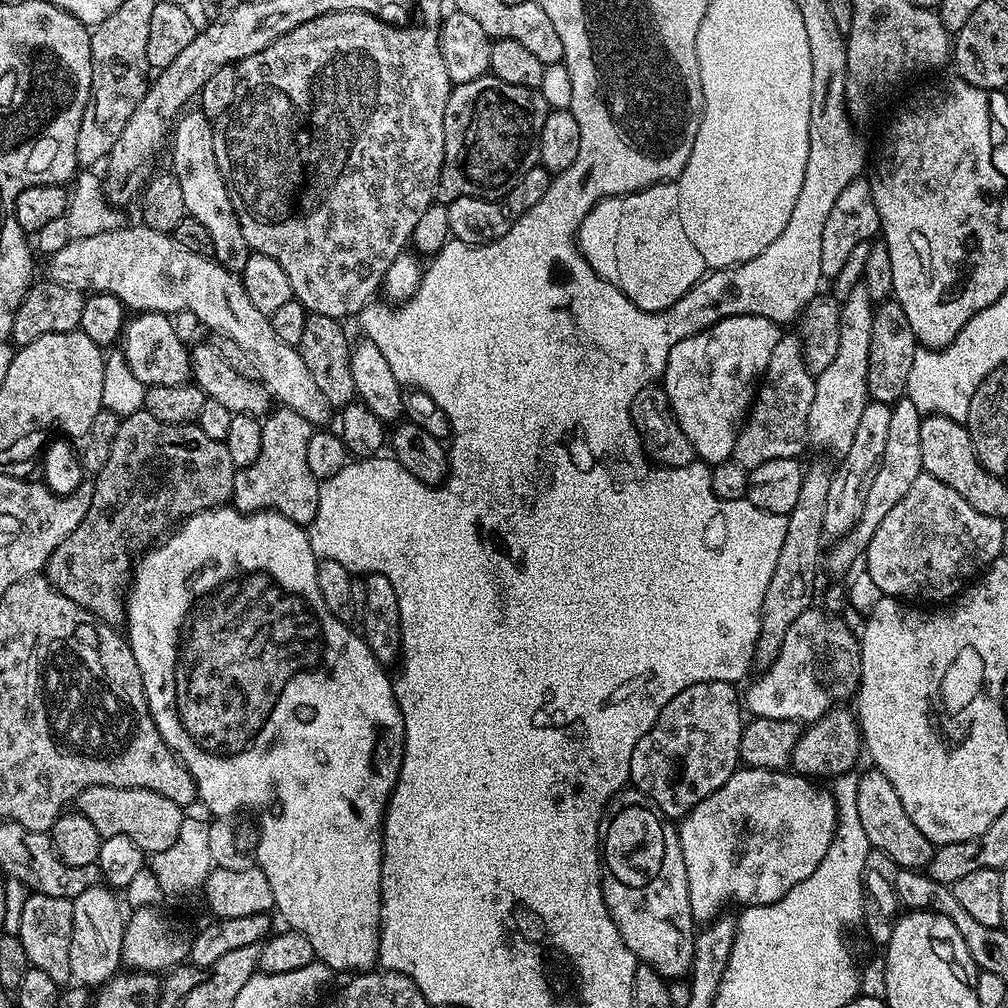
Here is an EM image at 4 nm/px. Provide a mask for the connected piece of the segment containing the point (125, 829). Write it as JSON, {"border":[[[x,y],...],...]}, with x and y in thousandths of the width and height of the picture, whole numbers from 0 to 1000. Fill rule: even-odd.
{"border":[[[89,780],[83,782],[73,794],[74,805],[80,806],[97,823],[100,831],[104,829],[127,829],[139,842],[145,846],[160,845],[172,837],[177,831],[177,823],[181,823],[181,815],[185,813],[185,806],[180,799],[169,796],[161,788],[144,782],[114,782],[113,780]]]}

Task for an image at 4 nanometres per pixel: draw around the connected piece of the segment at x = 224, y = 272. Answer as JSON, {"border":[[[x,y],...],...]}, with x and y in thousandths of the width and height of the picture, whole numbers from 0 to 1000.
{"border":[[[120,224],[80,238],[71,236],[62,248],[50,254],[51,277],[58,282],[70,282],[80,288],[94,288],[99,292],[116,294],[128,307],[139,306],[135,308],[172,312],[171,310],[179,310],[184,306],[188,313],[195,313],[204,324],[218,327],[221,334],[236,339],[242,347],[248,347],[248,351],[256,355],[257,376],[281,404],[300,411],[300,415],[304,415],[312,423],[324,422],[321,420],[328,413],[330,416],[331,402],[315,383],[315,379],[312,379],[297,344],[280,339],[280,335],[272,331],[268,314],[260,312],[260,308],[256,308],[256,304],[248,300],[248,292],[244,292],[241,277],[235,271],[220,265],[210,254],[201,254],[188,248],[174,233],[142,224],[127,225]]]}

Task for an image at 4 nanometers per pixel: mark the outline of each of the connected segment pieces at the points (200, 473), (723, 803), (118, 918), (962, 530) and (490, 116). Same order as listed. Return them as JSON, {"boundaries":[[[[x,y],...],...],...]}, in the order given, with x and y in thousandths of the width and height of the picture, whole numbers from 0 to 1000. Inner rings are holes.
{"boundaries":[[[[142,407],[122,414],[109,452],[94,473],[95,488],[91,492],[85,514],[81,514],[79,521],[59,540],[48,555],[48,576],[57,587],[91,607],[104,619],[122,620],[125,615],[125,584],[129,579],[128,572],[126,575],[123,570],[127,566],[130,568],[133,563],[131,548],[127,544],[146,545],[164,531],[163,526],[171,519],[174,521],[196,508],[205,508],[225,501],[230,495],[230,483],[235,467],[230,461],[228,446],[222,438],[204,435],[204,431],[200,431],[200,427],[193,420],[166,421]],[[99,520],[103,520],[104,524],[103,544],[99,544]],[[98,567],[107,572],[99,575]]],[[[735,761],[723,774],[718,774],[712,780],[708,780],[696,792],[689,794],[685,800],[681,800],[679,805],[674,807],[675,829],[673,825],[673,835],[679,844],[679,854],[683,860],[683,874],[687,880],[687,893],[690,897],[690,917],[694,920],[694,927],[710,923],[713,920],[725,918],[729,920],[732,912],[740,903],[751,901],[752,899],[764,899],[784,883],[796,871],[800,871],[812,859],[815,847],[821,838],[821,826],[823,824],[823,790],[813,783],[814,775],[804,769],[795,769],[793,766],[777,766],[771,762],[751,762]]],[[[96,879],[83,883],[71,894],[73,923],[69,931],[69,960],[72,977],[102,978],[120,963],[125,909],[119,906],[119,897],[114,888],[116,886],[110,880]]],[[[916,468],[877,517],[862,543],[857,563],[878,592],[940,597],[960,575],[991,555],[995,525],[992,518],[961,499],[951,485]]],[[[481,73],[473,79],[451,84],[442,101],[442,109],[447,118],[452,118],[456,128],[453,129],[452,135],[443,136],[440,145],[440,160],[435,184],[436,201],[442,204],[459,194],[495,198],[497,194],[510,188],[510,185],[514,185],[514,181],[518,181],[518,177],[522,177],[522,173],[526,173],[526,169],[535,164],[538,121],[542,121],[546,110],[544,102],[537,97],[535,90],[506,85],[506,81],[498,81],[493,75]]]]}

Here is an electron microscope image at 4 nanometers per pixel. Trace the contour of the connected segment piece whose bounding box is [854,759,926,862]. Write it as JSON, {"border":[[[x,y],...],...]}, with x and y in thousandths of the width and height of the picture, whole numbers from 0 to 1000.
{"border":[[[867,754],[856,755],[853,759],[853,767],[847,775],[847,789],[851,808],[855,808],[855,815],[859,815],[859,823],[862,830],[869,837],[879,839],[879,843],[885,843],[891,851],[898,855],[912,855],[919,848],[919,838],[915,831],[915,823],[907,819],[907,812],[903,812],[903,804],[895,800],[895,788],[890,787],[882,768]]]}

